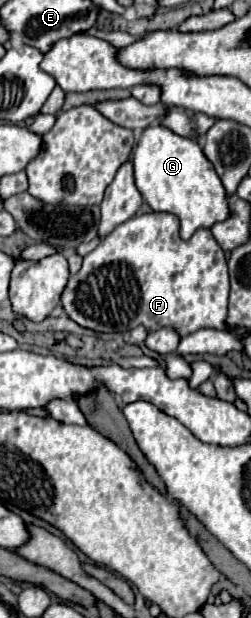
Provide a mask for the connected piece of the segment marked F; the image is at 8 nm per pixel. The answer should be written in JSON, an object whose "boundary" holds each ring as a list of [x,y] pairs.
{"boundary":[[[147,212],[147,214],[141,214],[141,216],[133,216],[127,222],[119,224],[105,240],[99,242],[99,246],[91,254],[87,254],[83,258],[81,270],[75,276],[69,278],[69,282],[67,282],[65,290],[63,290],[61,304],[63,304],[63,308],[65,308],[65,312],[67,312],[67,316],[71,320],[75,320],[79,326],[95,330],[95,332],[127,332],[127,330],[133,330],[135,326],[145,326],[147,332],[155,332],[155,330],[161,330],[161,328],[173,328],[183,338],[183,336],[187,336],[187,334],[191,334],[195,330],[201,330],[201,328],[225,330],[223,318],[227,316],[227,292],[229,292],[229,276],[227,276],[225,252],[221,250],[219,242],[213,238],[211,230],[209,228],[199,228],[189,240],[181,240],[181,236],[179,236],[179,218],[175,214],[169,214],[169,212]]]}

